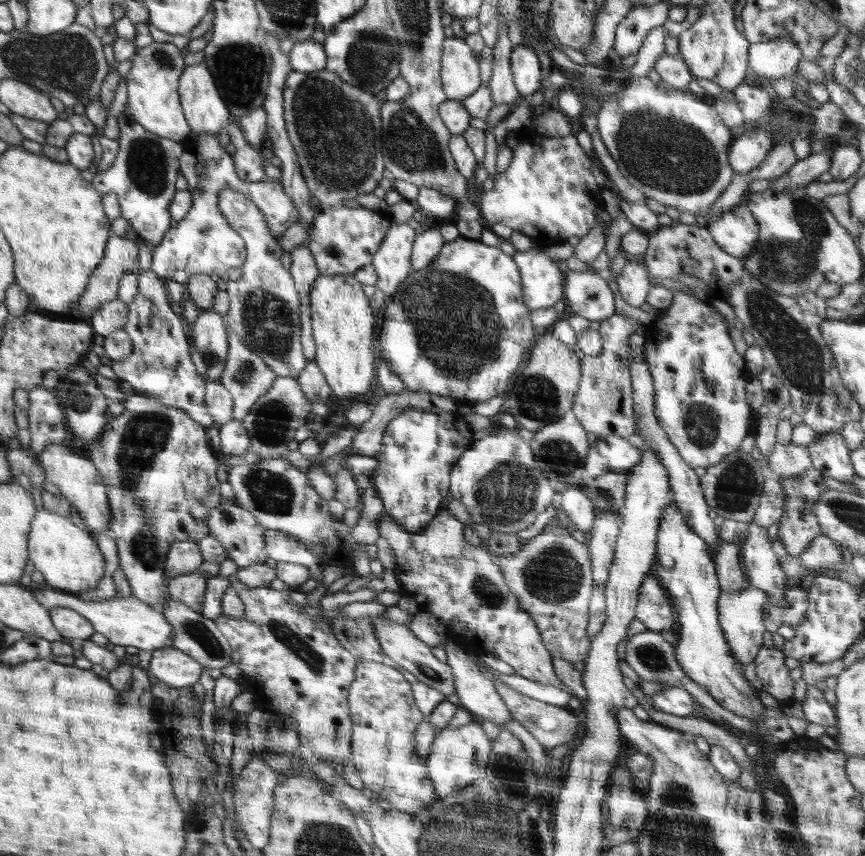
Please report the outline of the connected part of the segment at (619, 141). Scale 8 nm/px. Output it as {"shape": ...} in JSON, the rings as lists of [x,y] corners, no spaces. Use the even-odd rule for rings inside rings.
{"shape":[[[631,77],[614,96],[601,100],[596,120],[600,138],[622,176],[647,198],[674,206],[680,212],[705,214],[735,175],[728,162],[734,132],[723,123],[710,102],[699,99],[688,90],[666,88],[648,77]]]}

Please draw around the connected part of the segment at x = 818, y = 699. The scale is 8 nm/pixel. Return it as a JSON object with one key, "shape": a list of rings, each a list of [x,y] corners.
{"shape":[[[816,685],[806,687],[806,698],[801,702],[806,720],[812,728],[822,730],[827,726],[837,726],[837,716],[834,706],[823,697],[823,688]]]}

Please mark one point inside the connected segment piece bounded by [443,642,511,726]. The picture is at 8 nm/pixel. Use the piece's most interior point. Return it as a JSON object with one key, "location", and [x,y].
{"location":[477,693]}

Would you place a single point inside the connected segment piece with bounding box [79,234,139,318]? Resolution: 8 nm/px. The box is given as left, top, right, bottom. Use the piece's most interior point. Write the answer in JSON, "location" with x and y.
{"location":[121,257]}

